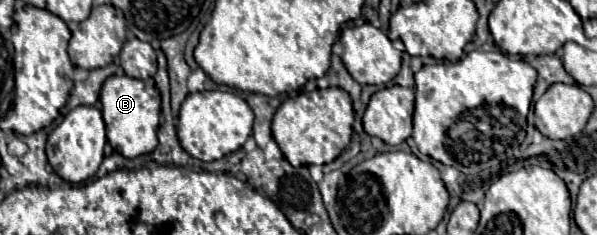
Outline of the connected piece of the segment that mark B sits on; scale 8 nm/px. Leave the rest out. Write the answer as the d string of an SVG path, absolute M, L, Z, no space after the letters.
M128 75L108 77L100 91L100 103L106 123L106 137L116 153L134 159L156 149L158 145L156 131L160 125L160 97L150 95L142 79L132 79Z

